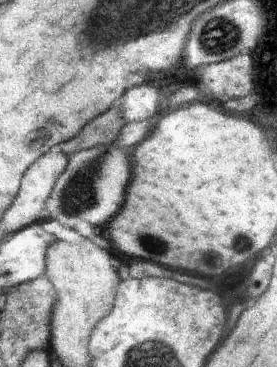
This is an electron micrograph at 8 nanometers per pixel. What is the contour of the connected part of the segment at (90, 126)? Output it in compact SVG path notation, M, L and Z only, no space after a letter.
M112 108L112 110L104 112L102 116L94 118L92 122L88 122L76 138L72 138L68 142L62 142L60 148L57 149L69 156L96 145L114 143L124 122L125 120L122 120L122 116L120 116L120 110Z

